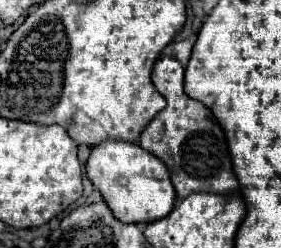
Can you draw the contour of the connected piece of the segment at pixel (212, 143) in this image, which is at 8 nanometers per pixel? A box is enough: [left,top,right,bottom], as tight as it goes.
[139,56,239,200]

